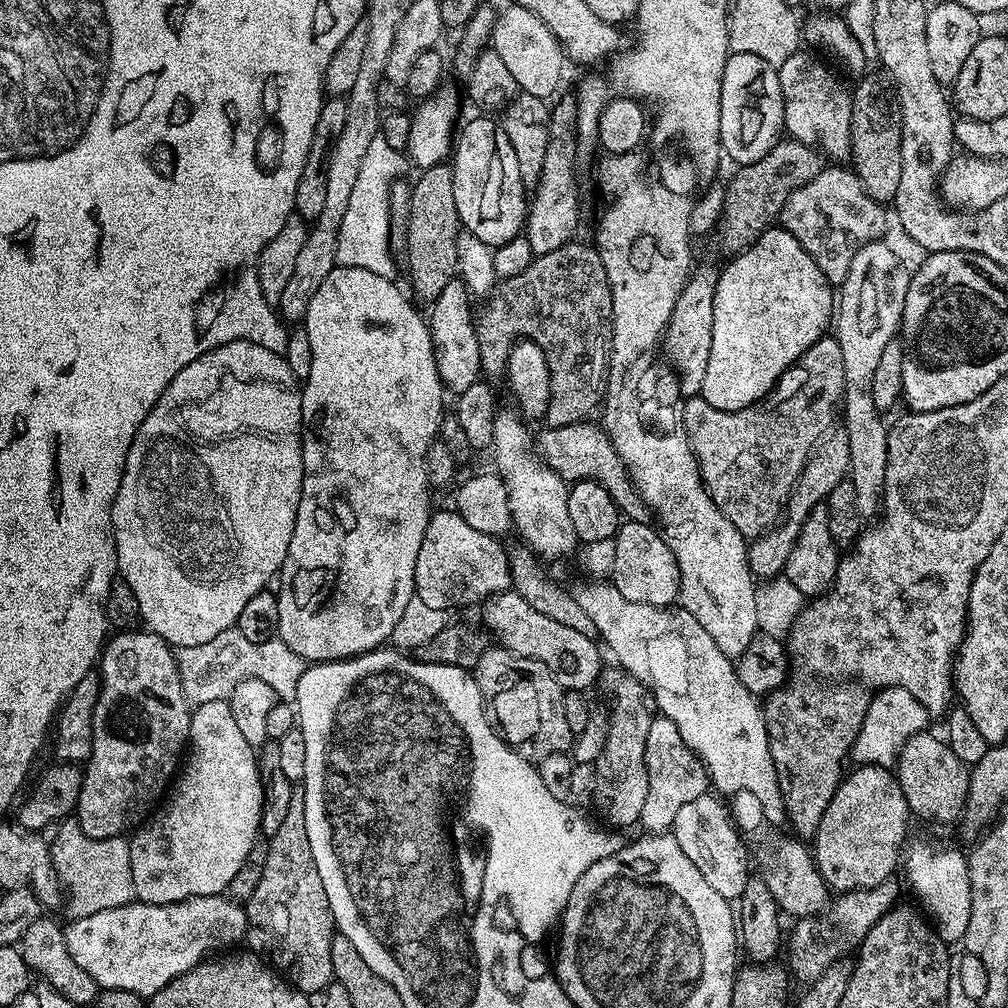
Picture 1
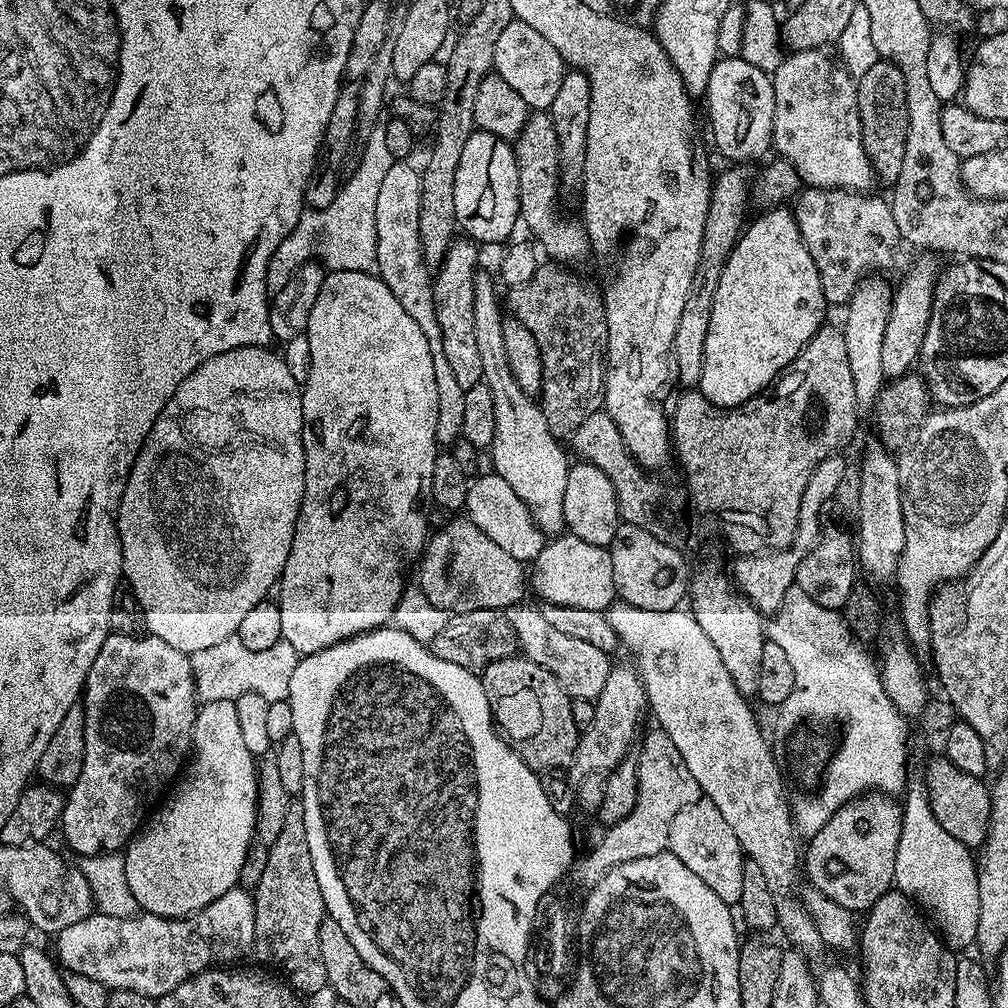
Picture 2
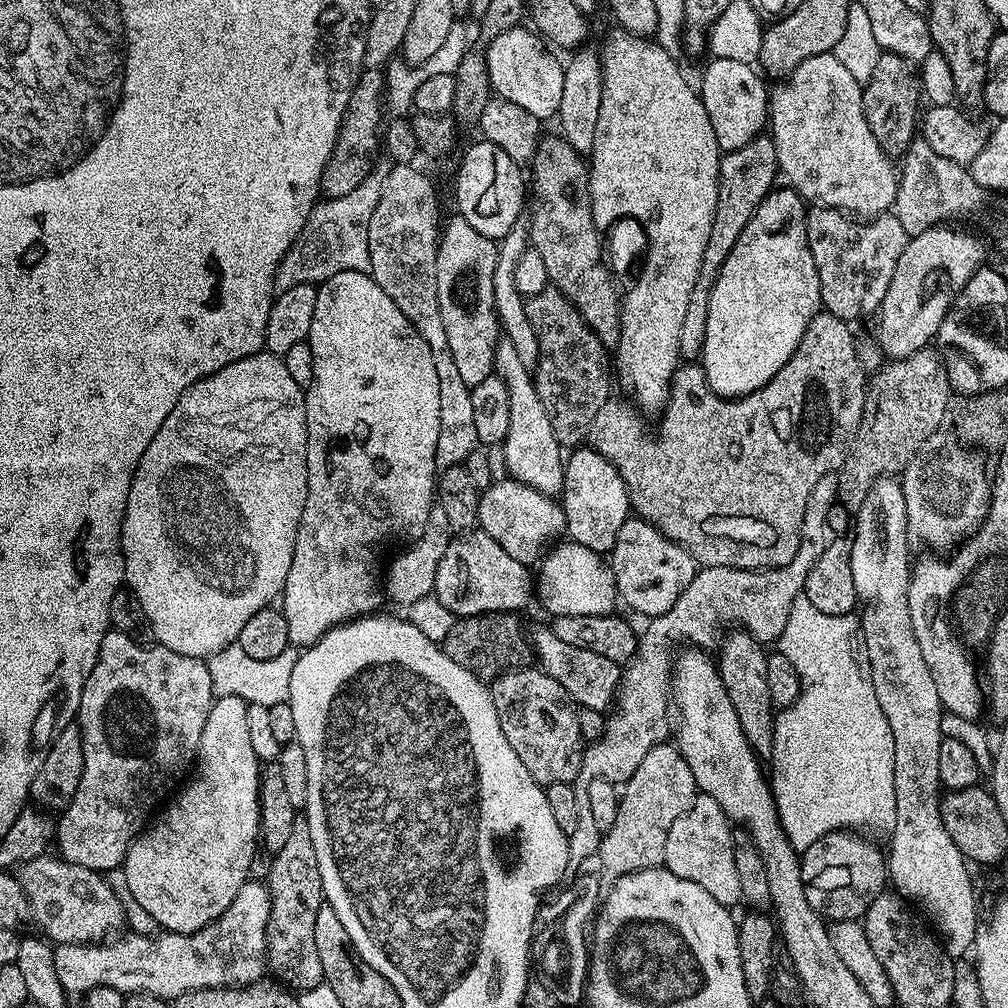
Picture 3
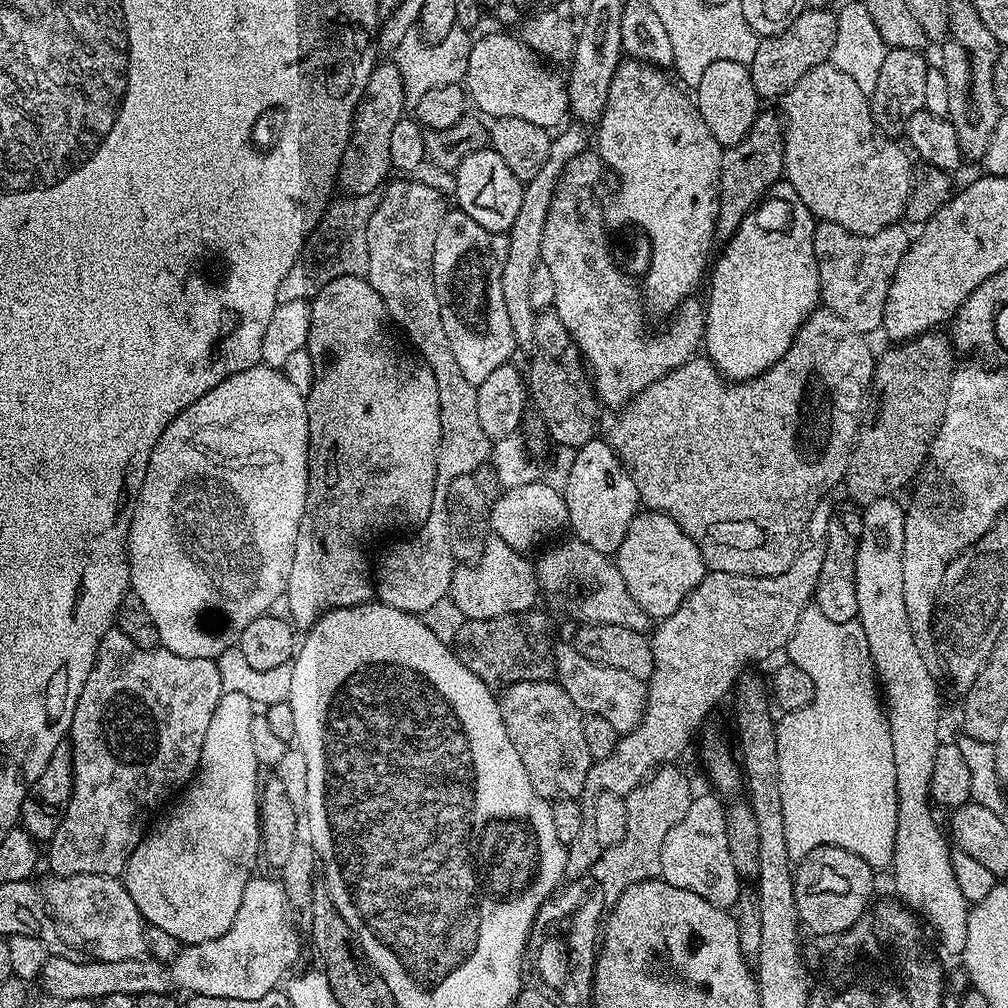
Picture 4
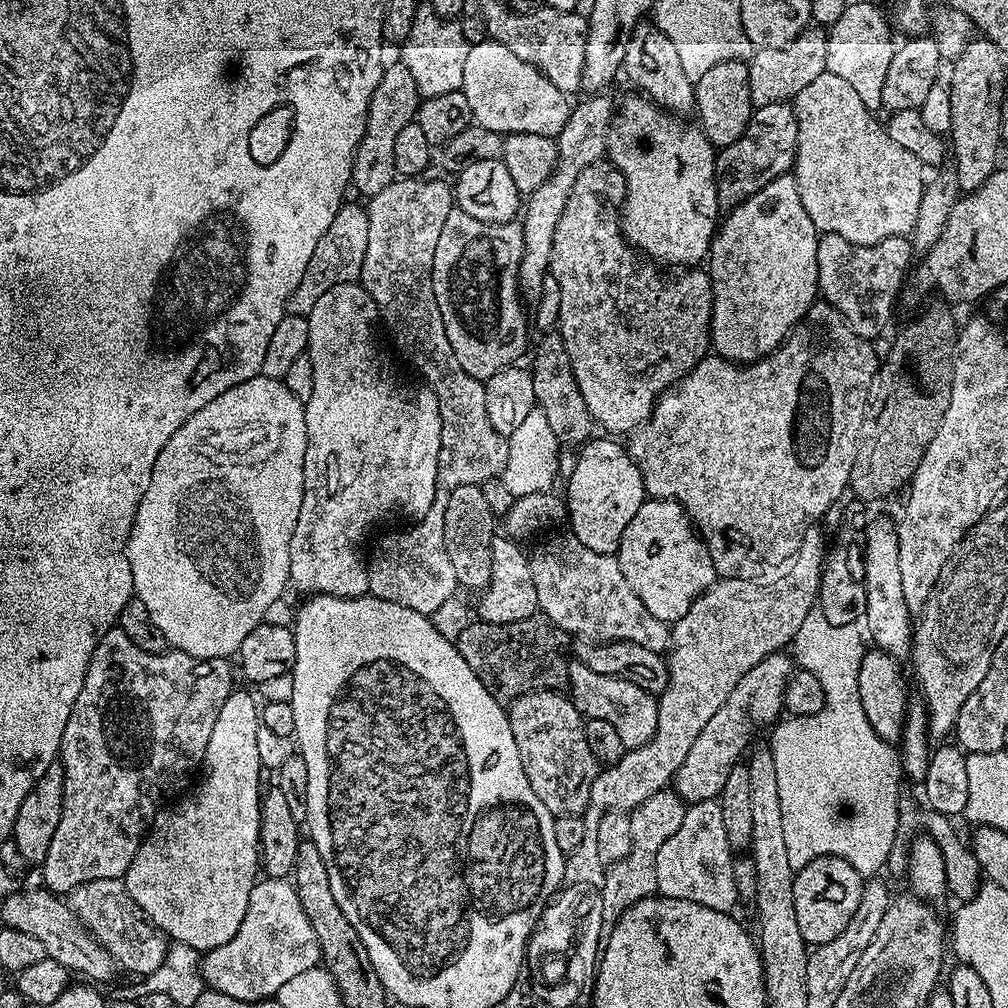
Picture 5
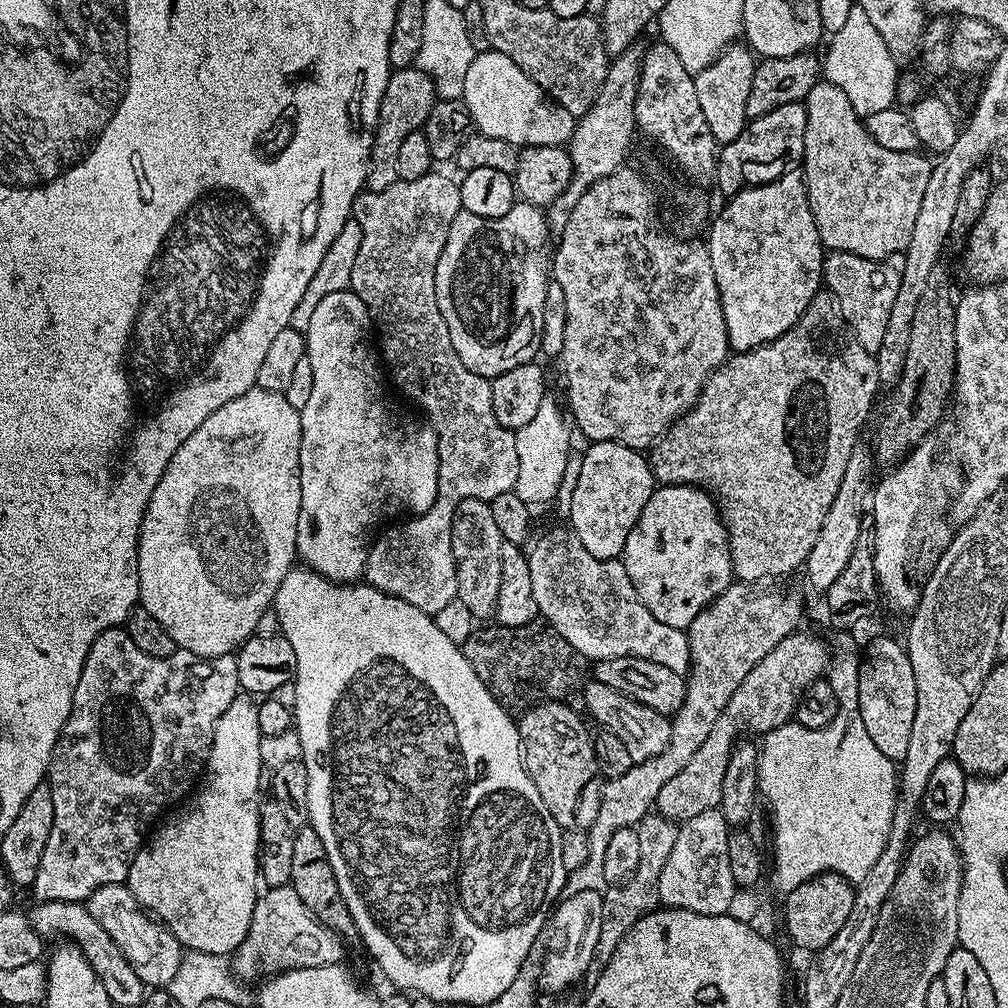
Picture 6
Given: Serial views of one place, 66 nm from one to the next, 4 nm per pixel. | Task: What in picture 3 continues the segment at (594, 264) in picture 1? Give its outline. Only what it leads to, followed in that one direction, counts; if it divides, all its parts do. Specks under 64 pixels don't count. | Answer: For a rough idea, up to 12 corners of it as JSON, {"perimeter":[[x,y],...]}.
{"perimeter":[[554,287],[524,301],[554,438],[583,445],[610,398],[605,345]]}

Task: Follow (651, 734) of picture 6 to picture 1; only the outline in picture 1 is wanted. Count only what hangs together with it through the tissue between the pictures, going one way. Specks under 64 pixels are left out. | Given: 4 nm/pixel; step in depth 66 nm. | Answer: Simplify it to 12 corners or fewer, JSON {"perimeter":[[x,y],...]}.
{"perimeter":[[515,590],[483,601],[499,647],[542,662],[560,687],[599,681],[593,637],[538,614]]}

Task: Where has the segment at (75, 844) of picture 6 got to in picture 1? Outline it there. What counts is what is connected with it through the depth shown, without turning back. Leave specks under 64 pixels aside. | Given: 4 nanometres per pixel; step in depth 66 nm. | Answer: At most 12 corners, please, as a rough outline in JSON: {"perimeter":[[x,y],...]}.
{"perimeter":[[117,631],[74,813],[95,840],[165,795],[192,713],[176,652]]}

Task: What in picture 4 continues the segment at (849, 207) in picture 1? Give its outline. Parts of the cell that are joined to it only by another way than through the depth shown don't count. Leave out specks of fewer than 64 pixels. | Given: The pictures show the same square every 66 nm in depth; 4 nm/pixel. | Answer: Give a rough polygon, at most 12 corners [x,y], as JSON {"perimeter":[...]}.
{"perimeter":[[814,230],[820,299],[854,330],[884,323],[910,235]]}

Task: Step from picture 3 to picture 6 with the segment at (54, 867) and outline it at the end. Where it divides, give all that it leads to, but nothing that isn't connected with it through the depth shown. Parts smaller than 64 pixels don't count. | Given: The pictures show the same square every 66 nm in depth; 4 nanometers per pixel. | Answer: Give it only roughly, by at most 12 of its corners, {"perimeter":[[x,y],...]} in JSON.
{"perimeter":[[127,883],[94,890],[86,906],[134,974],[163,989],[185,949],[145,912]]}

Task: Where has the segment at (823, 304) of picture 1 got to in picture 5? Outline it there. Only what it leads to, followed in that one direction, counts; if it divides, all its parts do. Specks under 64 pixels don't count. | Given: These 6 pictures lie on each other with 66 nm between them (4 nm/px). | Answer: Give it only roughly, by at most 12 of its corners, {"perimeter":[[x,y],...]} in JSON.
{"perimeter":[[795,175],[723,217],[712,343],[750,364],[818,299]]}

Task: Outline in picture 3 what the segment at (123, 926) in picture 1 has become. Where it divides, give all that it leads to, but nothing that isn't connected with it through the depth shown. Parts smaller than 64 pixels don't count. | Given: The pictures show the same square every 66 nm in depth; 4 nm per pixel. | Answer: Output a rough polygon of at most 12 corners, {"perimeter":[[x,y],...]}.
{"perimeter":[[267,883],[201,932],[57,944],[69,994],[171,1002],[266,976]]}

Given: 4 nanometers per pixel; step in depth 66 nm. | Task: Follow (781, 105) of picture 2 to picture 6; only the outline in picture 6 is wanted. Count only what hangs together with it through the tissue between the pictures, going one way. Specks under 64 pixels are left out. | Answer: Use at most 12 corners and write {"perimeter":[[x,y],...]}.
{"perimeter":[[838,86],[803,101],[802,171],[825,249],[910,246],[932,173],[886,150]]}

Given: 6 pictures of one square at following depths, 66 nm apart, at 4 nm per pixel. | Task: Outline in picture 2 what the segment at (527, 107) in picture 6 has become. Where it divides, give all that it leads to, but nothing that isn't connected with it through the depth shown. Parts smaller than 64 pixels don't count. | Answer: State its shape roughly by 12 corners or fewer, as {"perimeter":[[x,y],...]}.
{"perimeter":[[513,18],[492,59],[495,75],[527,102],[551,109],[566,65]]}

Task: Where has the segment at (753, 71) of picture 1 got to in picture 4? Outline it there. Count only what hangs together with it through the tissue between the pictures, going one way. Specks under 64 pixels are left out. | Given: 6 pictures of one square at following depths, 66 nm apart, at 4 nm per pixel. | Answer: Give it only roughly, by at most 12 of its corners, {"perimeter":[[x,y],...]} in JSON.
{"perimeter":[[706,66],[694,99],[724,148],[746,138],[762,108],[751,71]]}

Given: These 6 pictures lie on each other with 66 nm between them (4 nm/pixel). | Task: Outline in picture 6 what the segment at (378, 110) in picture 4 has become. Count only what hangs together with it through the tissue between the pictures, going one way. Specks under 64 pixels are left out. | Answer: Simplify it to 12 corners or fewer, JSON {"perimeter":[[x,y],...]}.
{"perimeter":[[397,68],[382,94],[367,191],[396,183],[398,149],[423,129],[432,77]]}

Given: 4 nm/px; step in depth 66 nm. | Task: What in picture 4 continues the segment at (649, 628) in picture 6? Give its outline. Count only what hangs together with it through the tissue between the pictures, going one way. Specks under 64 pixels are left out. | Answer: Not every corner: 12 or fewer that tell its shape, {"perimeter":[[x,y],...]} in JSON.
{"perimeter":[[575,538],[534,564],[541,589],[583,584],[581,621],[644,630],[630,598],[605,553]]}

